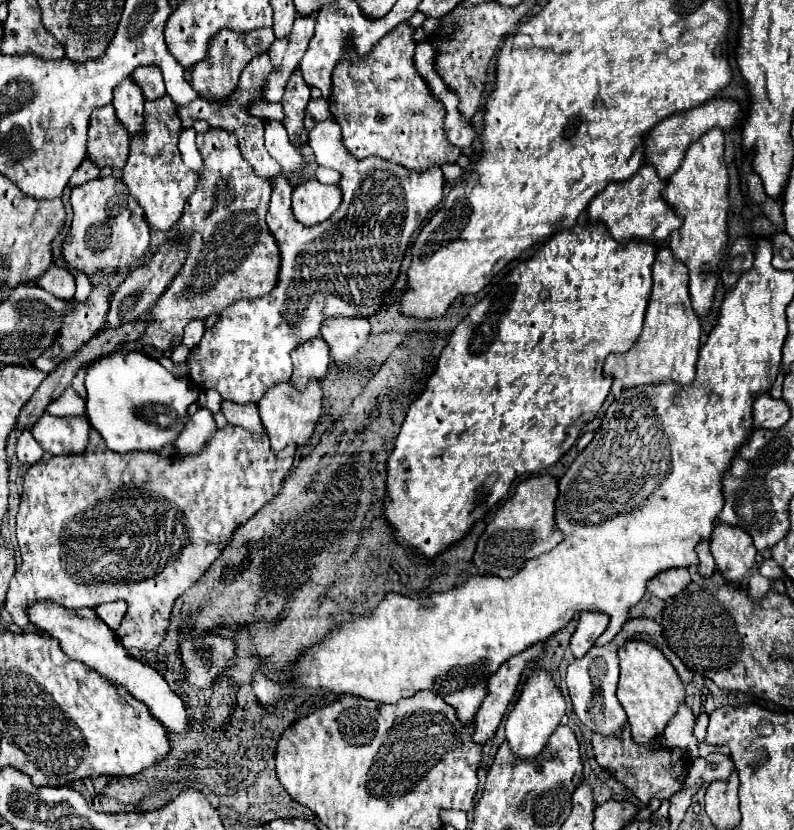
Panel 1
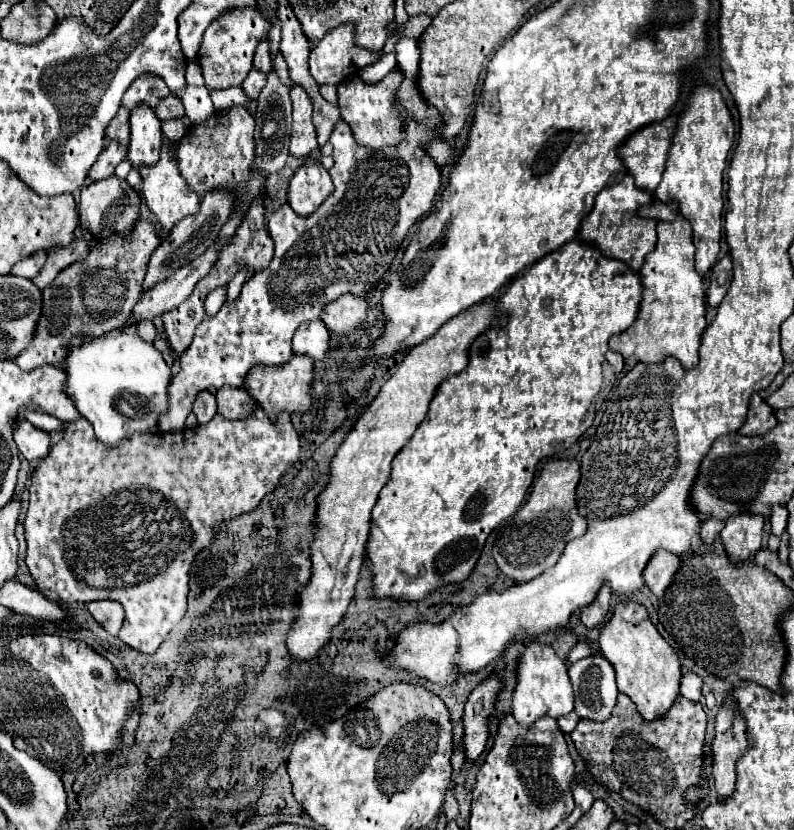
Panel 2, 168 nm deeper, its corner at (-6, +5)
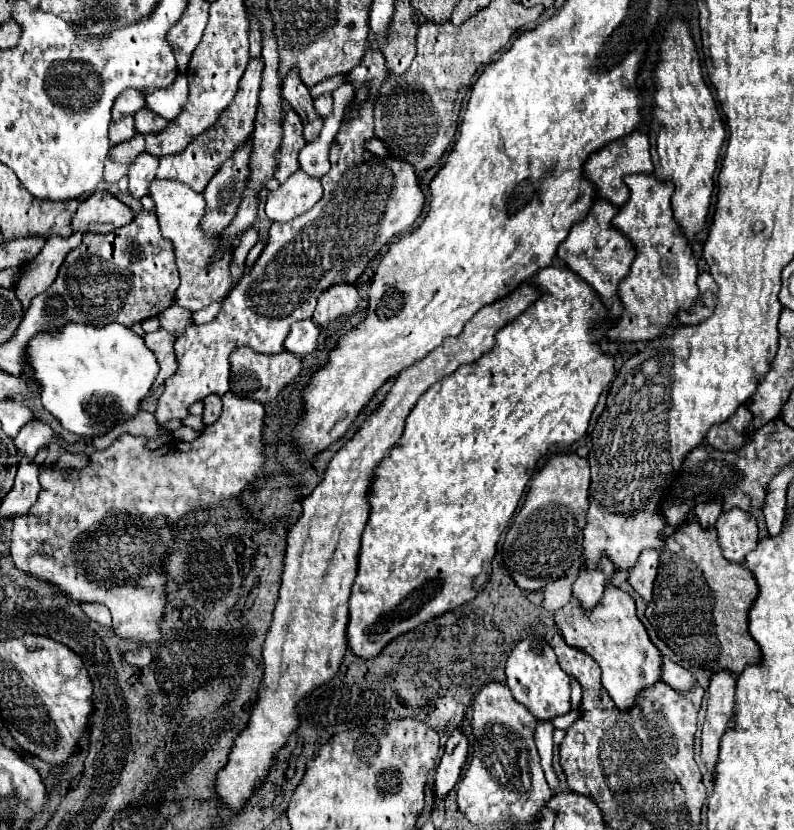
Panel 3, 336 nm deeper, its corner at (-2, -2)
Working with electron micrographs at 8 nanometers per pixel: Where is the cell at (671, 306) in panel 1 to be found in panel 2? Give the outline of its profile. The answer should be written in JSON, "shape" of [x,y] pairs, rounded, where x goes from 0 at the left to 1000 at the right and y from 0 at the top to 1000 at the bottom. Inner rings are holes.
{"shape":[[[826,236],[819,246],[804,253],[806,260],[821,263],[829,267],[829,292],[826,299],[814,308],[806,323],[806,340],[809,340],[809,364],[798,390],[771,405],[768,419],[781,424],[786,431],[801,429],[806,436],[834,436],[836,429],[846,427],[856,434],[856,439],[869,446],[879,439],[879,417],[884,400],[889,395],[889,369],[887,369],[887,335],[874,325],[874,294],[872,294],[872,277],[856,263],[854,246],[831,243]]]}

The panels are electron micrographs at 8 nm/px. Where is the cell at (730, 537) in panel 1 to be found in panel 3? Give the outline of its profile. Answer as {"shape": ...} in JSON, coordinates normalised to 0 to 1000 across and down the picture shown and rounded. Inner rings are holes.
{"shape":[[[919,613],[902,628],[904,654],[909,666],[922,678],[937,678],[940,669],[955,654],[952,623],[935,613]]]}

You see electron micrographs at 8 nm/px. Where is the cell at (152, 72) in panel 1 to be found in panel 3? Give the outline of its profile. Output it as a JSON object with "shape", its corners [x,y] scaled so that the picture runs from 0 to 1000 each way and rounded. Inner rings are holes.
{"shape":[[[159,107],[141,129],[141,146],[149,146],[159,139],[171,139],[174,131],[184,129],[184,119],[179,117],[179,110],[174,107]]]}

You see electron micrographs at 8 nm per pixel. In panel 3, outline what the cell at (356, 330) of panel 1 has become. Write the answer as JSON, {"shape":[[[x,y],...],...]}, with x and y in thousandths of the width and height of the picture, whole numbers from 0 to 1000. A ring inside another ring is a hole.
{"shape":[[[418,343],[413,351],[408,351],[401,358],[398,375],[393,380],[393,387],[398,392],[411,392],[426,382],[446,377],[451,370],[451,351],[446,343]]]}

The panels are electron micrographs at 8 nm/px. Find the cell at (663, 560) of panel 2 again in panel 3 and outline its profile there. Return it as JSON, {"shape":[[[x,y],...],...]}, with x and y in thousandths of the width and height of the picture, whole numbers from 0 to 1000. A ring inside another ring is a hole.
{"shape":[[[814,661],[798,686],[793,686],[791,690],[791,702],[798,707],[798,712],[816,727],[821,719],[821,707],[824,707],[824,698],[829,693],[829,681],[831,681],[831,666],[824,661]]]}

